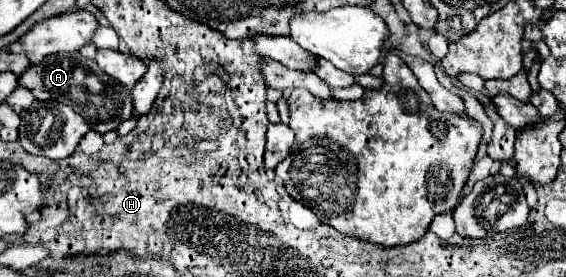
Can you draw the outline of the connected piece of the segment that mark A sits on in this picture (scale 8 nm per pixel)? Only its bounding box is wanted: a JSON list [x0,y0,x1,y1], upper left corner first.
[19,52,133,134]

